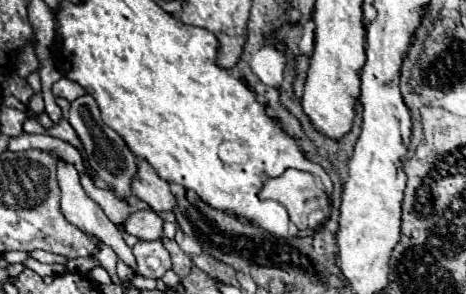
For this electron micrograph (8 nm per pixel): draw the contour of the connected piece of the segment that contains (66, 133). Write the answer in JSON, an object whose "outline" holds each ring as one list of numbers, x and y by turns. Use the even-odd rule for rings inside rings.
{"outline":[[62,118,58,126,54,126,54,128,48,128,48,130,46,130,46,134,50,134,50,136,56,136,56,138,62,138,62,140,70,142,72,146,76,146,78,150,84,150,84,148,82,148,82,142,78,140,78,136,76,136,74,128,70,126,70,122,68,122,66,118]]}

